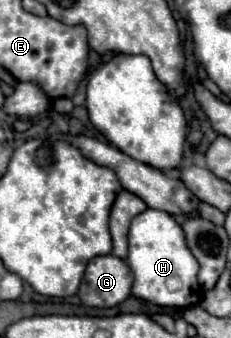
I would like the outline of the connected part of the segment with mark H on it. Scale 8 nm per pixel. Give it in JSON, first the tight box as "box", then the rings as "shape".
{"box":[126,208,202,308],"shape":[[[146,208],[132,218],[126,264],[134,272],[132,294],[140,300],[168,308],[190,308],[202,300],[202,288],[196,282],[196,258],[192,258],[192,252],[184,242],[180,224],[168,212]]]}

